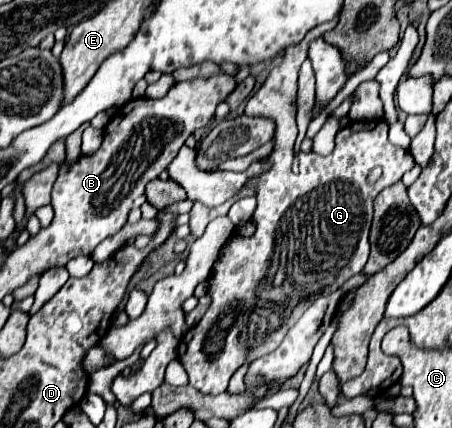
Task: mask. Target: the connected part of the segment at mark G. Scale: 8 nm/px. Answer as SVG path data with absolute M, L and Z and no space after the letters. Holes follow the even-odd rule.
M338 18L312 28L304 40L296 46L288 46L284 50L282 64L276 66L262 88L248 100L244 114L246 116L266 116L276 122L276 146L268 156L272 168L262 176L248 180L258 188L258 206L254 212L256 234L250 238L230 236L230 240L222 246L220 256L210 272L210 294L212 304L204 318L188 330L178 346L178 360L190 376L190 386L200 390L202 394L222 394L228 388L232 374L246 362L252 362L264 354L276 350L286 334L286 330L302 316L302 312L314 302L318 296L328 296L344 286L354 274L362 272L368 254L368 232L372 222L372 202L374 198L388 186L402 180L404 172L414 168L414 158L408 150L390 144L388 140L388 124L384 120L364 120L364 122L348 122L336 134L334 152L328 156L304 154L300 152L300 174L292 174L294 160L294 144L298 135L296 124L296 80L302 62L306 60L306 46L310 38L318 38L324 32L332 30L338 24ZM380 166L382 176L374 184L368 184L368 174L372 168Z

